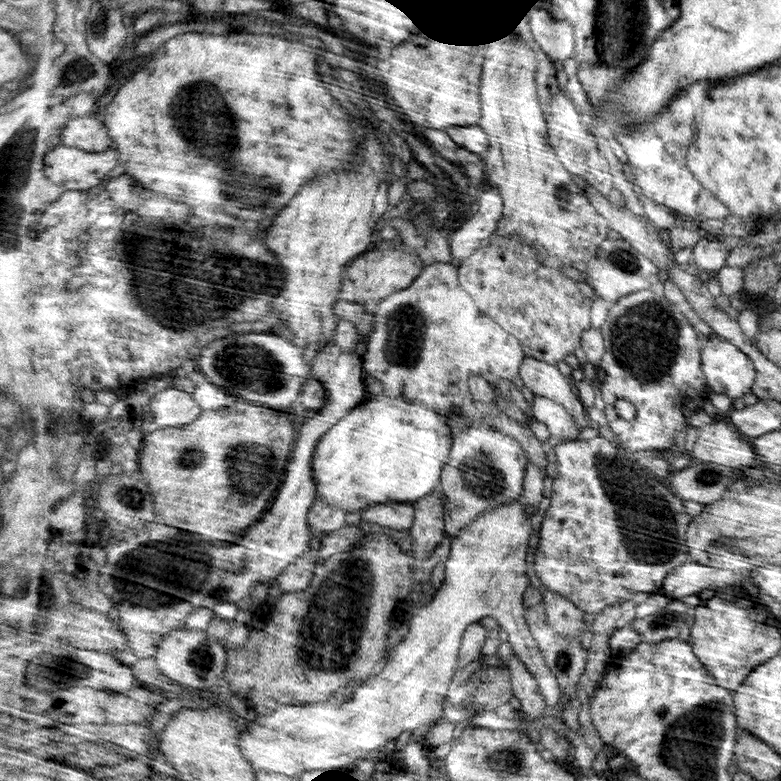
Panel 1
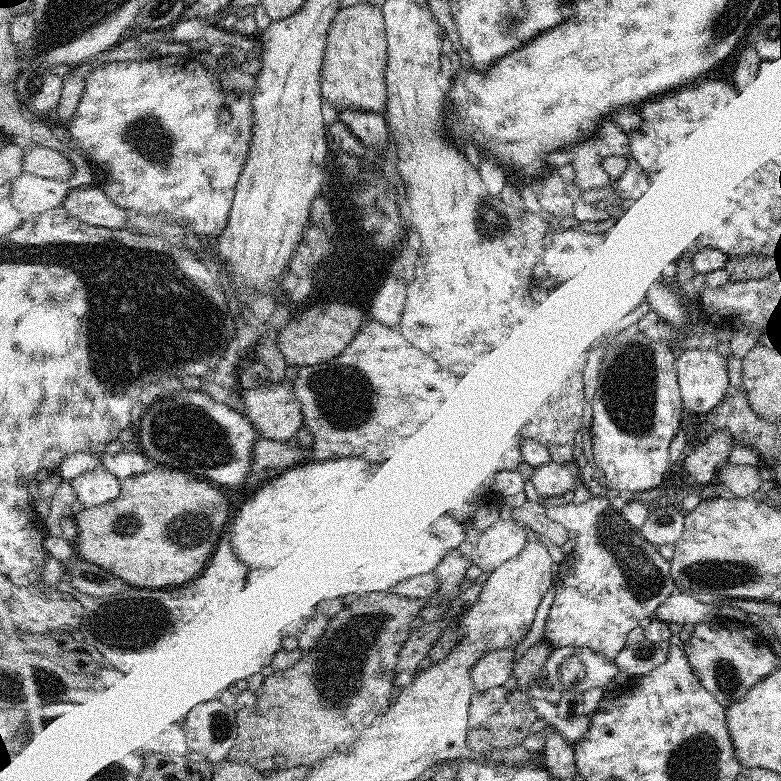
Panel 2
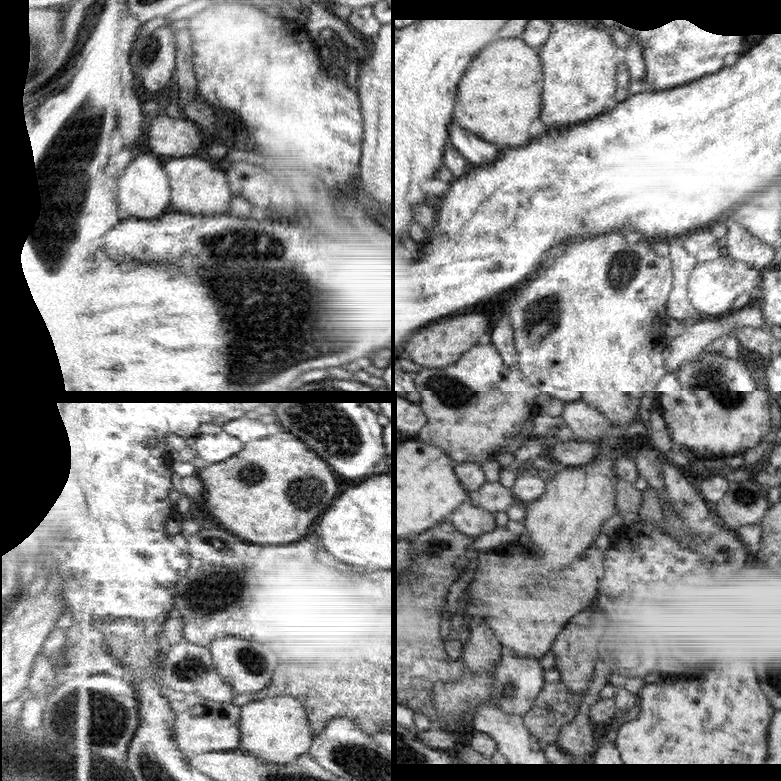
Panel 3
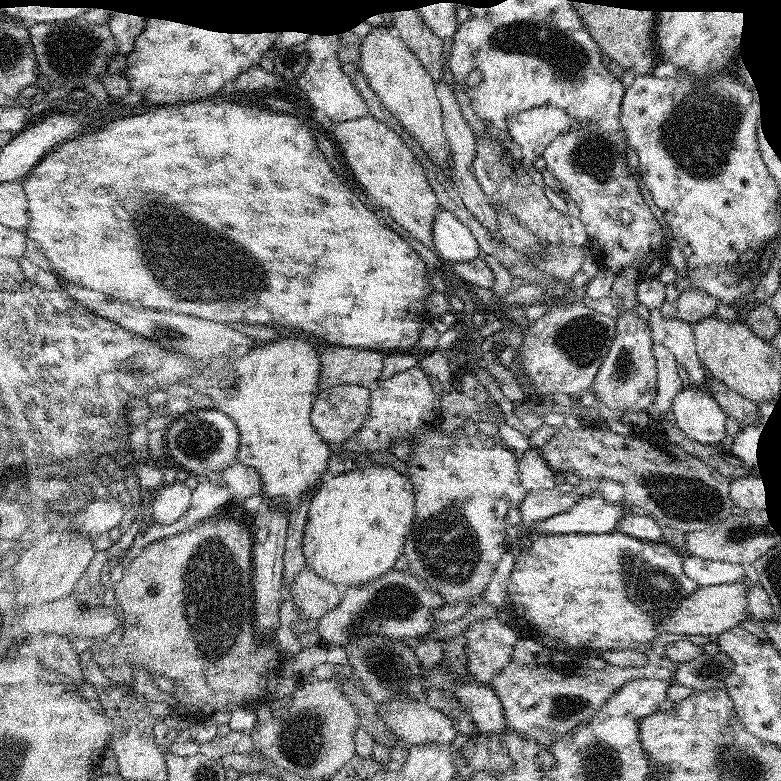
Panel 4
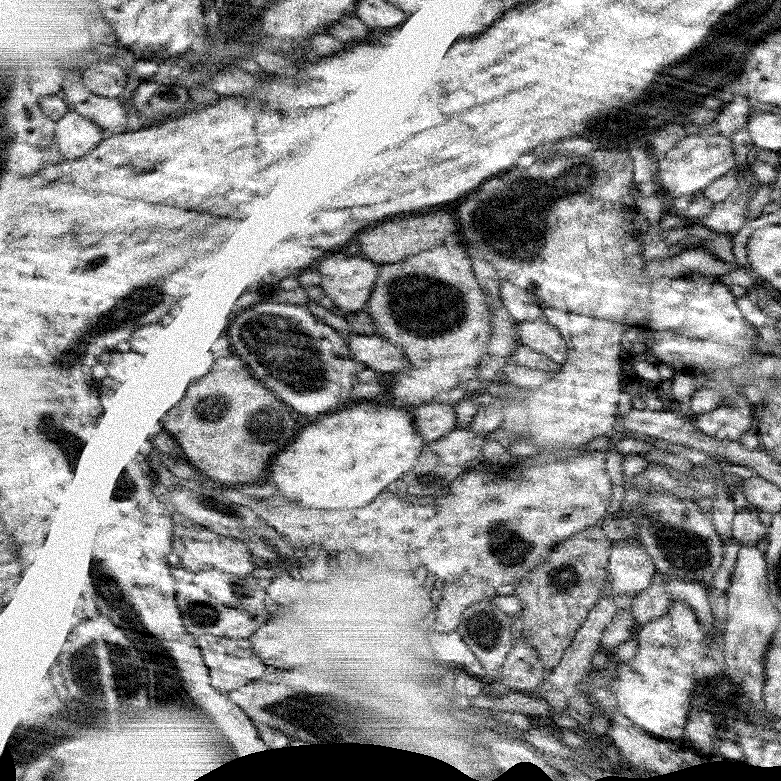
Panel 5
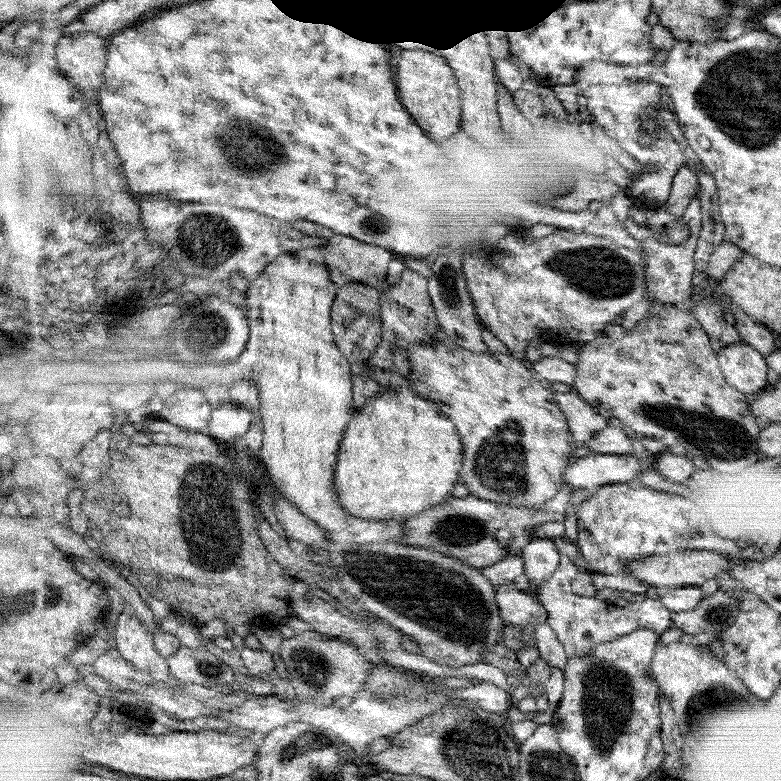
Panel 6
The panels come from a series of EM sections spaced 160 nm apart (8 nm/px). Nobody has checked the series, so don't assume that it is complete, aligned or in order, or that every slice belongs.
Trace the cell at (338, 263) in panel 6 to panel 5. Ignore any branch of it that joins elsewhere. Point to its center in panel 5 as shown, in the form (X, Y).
(394, 242)

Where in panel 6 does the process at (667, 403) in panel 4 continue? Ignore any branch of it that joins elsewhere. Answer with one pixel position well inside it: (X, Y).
(709, 312)

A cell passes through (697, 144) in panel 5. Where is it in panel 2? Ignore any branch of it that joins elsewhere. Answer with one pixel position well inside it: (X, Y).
(572, 254)

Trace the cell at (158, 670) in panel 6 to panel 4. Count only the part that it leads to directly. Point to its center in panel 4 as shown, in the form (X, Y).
(140, 758)

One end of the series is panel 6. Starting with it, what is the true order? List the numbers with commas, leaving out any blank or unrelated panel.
6, 4, 1, 2, 3, 5

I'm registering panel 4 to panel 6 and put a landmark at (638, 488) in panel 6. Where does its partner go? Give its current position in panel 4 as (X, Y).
(598, 547)

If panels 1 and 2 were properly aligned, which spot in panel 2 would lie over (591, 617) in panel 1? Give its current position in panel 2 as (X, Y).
(596, 652)

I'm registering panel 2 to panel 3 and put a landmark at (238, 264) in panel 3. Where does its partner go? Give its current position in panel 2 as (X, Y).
(121, 253)

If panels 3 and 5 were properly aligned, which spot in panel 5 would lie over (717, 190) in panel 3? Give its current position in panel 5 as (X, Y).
(670, 73)

